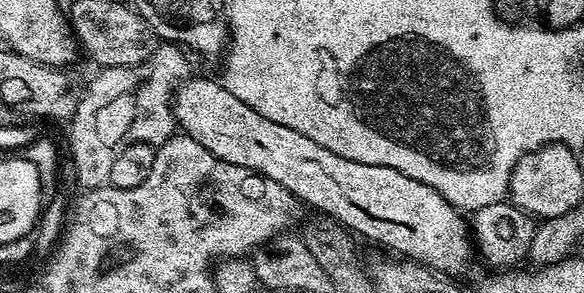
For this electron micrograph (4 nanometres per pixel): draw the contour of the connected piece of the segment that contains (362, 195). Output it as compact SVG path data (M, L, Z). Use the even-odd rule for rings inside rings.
M195 76L185 78L174 91L174 97L170 103L170 114L176 117L176 122L180 125L177 127L183 133L188 134L194 140L198 140L198 144L202 144L202 148L214 152L214 156L218 156L218 160L226 160L226 164L238 164L247 170L256 171L264 178L274 180L274 184L282 184L282 188L286 188L296 197L297 203L304 205L305 202L306 205L313 206L314 209L321 210L324 214L329 214L328 218L333 223L347 228L353 235L359 236L361 234L362 237L369 238L372 242L381 242L388 249L385 251L391 252L401 259L418 262L421 266L429 266L430 269L440 272L445 269L443 267L444 257L447 254L453 254L456 258L464 258L471 250L472 252L474 250L473 243L470 241L469 223L466 220L464 223L465 215L455 206L450 205L434 188L430 188L418 180L410 180L410 176L406 176L394 168L386 168L378 164L358 164L354 160L346 160L346 156L334 156L334 152L330 152L330 148L322 148L322 144L314 144L314 140L310 140L310 136L302 136L302 132L294 132L294 128L286 128L286 124L274 124L274 120L266 120L266 116L254 112L254 108L250 108L250 104L242 104L242 100L238 100L238 96L234 96L234 92L230 92L224 87L223 81L216 79L215 82L212 78L195 78Z

